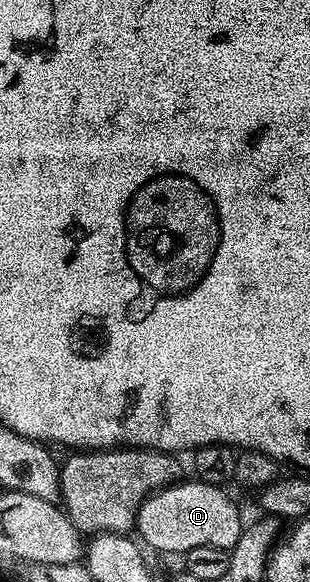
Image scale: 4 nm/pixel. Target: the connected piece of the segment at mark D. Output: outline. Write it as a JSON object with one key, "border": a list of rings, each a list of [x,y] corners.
{"border":[[[198,479],[187,480],[168,485],[143,500],[137,518],[137,533],[143,536],[142,544],[148,550],[151,548],[159,553],[178,555],[193,551],[193,547],[234,549],[245,528],[245,521],[239,518],[239,509],[234,499],[227,494],[228,490]]]}

